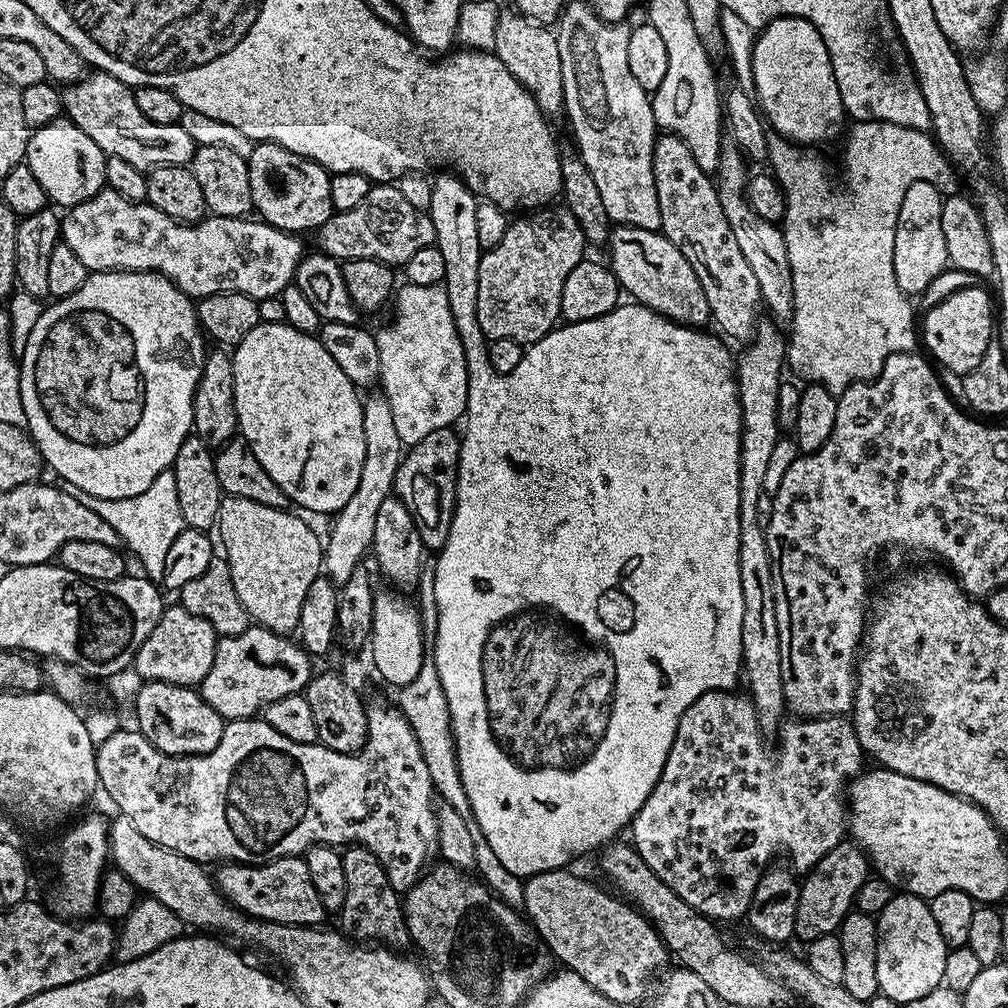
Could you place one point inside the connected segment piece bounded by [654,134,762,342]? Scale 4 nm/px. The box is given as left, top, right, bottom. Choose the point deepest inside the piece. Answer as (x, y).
(691, 215)

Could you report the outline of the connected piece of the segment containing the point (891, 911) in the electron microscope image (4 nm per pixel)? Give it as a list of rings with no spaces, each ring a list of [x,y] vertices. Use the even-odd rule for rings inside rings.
[[[911,894],[893,895],[876,920],[878,934],[879,993],[898,1005],[926,998],[930,990],[941,987],[946,970],[949,946],[934,922],[934,914],[927,899]]]

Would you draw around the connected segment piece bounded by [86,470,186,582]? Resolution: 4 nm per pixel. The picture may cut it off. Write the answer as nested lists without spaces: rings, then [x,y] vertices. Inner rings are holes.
[[[169,470],[158,474],[142,494],[134,494],[130,498],[98,498],[87,497],[86,502],[94,514],[110,522],[119,534],[123,545],[129,548],[140,559],[143,575],[153,582],[163,581],[166,570],[166,554],[170,546],[174,546],[174,538],[182,534],[186,527],[182,518],[182,509],[178,506],[178,490],[174,483],[174,474]]]

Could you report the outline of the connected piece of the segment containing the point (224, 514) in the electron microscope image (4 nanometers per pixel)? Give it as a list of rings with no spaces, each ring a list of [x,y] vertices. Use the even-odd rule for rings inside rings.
[[[225,495],[220,507],[218,533],[224,543],[222,555],[230,566],[230,578],[234,578],[234,590],[238,590],[249,621],[280,636],[299,629],[306,590],[322,574],[324,562],[321,533],[319,536],[300,516],[241,496]]]

